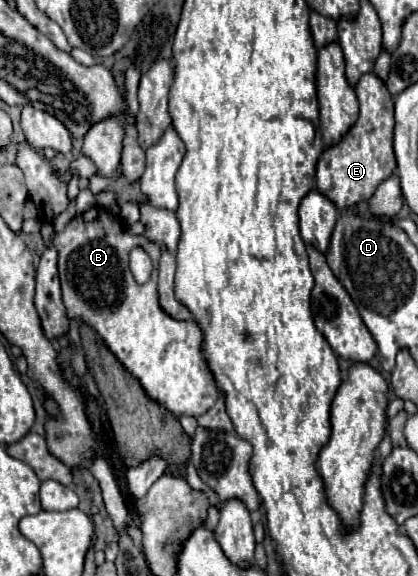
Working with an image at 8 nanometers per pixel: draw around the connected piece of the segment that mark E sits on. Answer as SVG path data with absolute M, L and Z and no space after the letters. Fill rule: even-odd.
M367 72L359 78L355 94L361 108L357 122L337 144L325 148L317 162L317 190L341 210L371 198L375 188L395 170L393 98L385 82L377 74Z

